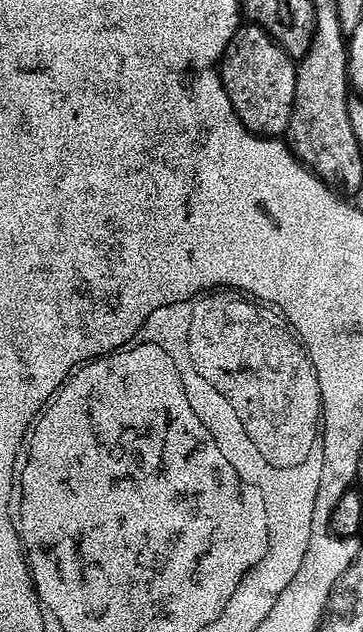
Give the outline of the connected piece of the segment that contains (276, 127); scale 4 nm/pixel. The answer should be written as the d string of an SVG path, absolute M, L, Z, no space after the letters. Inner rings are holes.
M252 23L242 24L232 43L227 47L222 60L221 82L231 99L231 107L235 115L256 137L267 137L270 139L281 139L289 132L289 124L293 118L293 104L295 103L295 91L297 90L297 65L294 58L280 49L275 39L270 37L267 31L263 31Z

